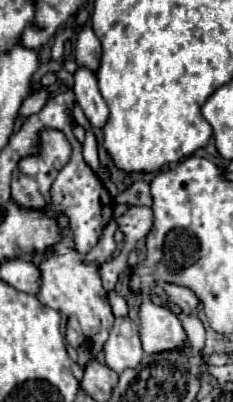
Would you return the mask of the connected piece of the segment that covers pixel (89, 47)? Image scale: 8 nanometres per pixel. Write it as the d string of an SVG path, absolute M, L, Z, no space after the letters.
M83 26L81 32L77 34L75 60L77 60L79 66L87 66L89 70L97 72L99 58L101 58L101 42L95 36L95 32L93 32L91 26Z

